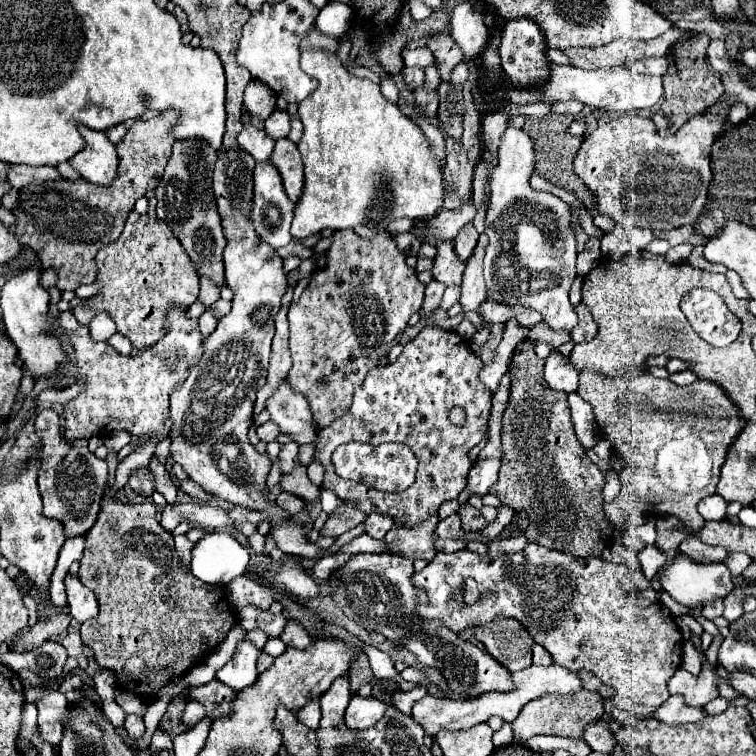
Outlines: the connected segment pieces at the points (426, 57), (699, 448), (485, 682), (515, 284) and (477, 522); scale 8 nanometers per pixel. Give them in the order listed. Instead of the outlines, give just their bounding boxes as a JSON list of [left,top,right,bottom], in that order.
[[403,47,435,67],[577,369,743,563],[329,553,513,699],[483,127,577,331],[457,503,487,531]]

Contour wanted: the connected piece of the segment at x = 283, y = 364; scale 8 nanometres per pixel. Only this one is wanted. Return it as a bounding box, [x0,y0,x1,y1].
[253,307,291,415]

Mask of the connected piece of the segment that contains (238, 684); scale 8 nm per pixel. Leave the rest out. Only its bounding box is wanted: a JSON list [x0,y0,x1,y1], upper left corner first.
[215,639,261,691]

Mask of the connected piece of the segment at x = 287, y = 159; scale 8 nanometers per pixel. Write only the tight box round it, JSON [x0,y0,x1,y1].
[269,137,303,201]

